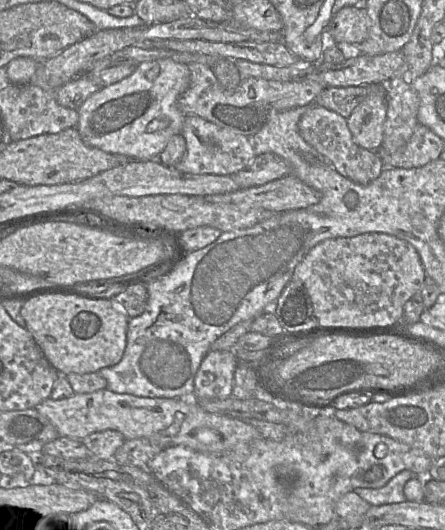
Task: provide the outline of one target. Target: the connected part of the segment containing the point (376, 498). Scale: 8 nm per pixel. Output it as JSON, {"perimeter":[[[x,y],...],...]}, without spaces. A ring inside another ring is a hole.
{"perimeter":[[[403,470],[392,477],[381,488],[356,488],[353,492],[358,494],[371,506],[381,506],[407,501],[404,495],[405,484],[414,477],[410,470]]]}

